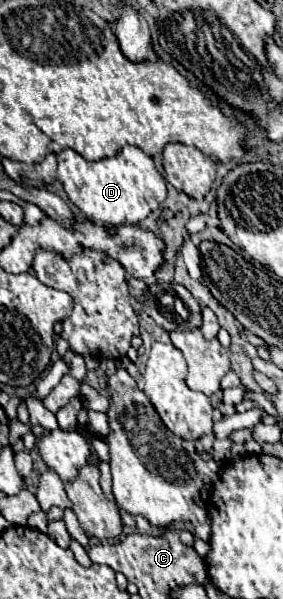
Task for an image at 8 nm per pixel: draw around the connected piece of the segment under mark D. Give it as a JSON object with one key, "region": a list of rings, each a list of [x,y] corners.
{"region":[[[126,146],[118,156],[104,158],[98,162],[88,162],[78,152],[66,148],[58,154],[58,180],[64,184],[64,192],[68,194],[70,202],[74,202],[88,220],[96,224],[116,226],[116,224],[138,224],[142,222],[152,210],[156,210],[166,200],[166,180],[156,170],[156,164],[150,156],[146,156],[136,146]]]}

